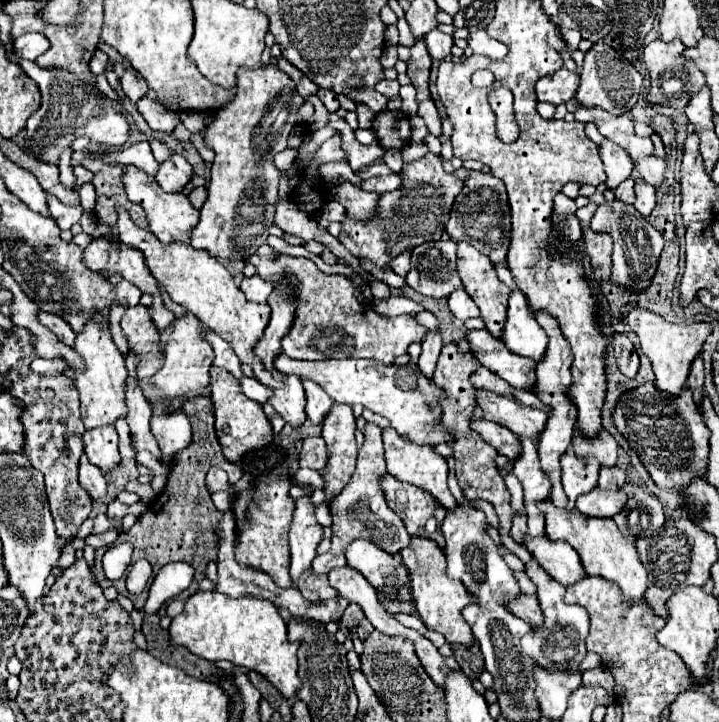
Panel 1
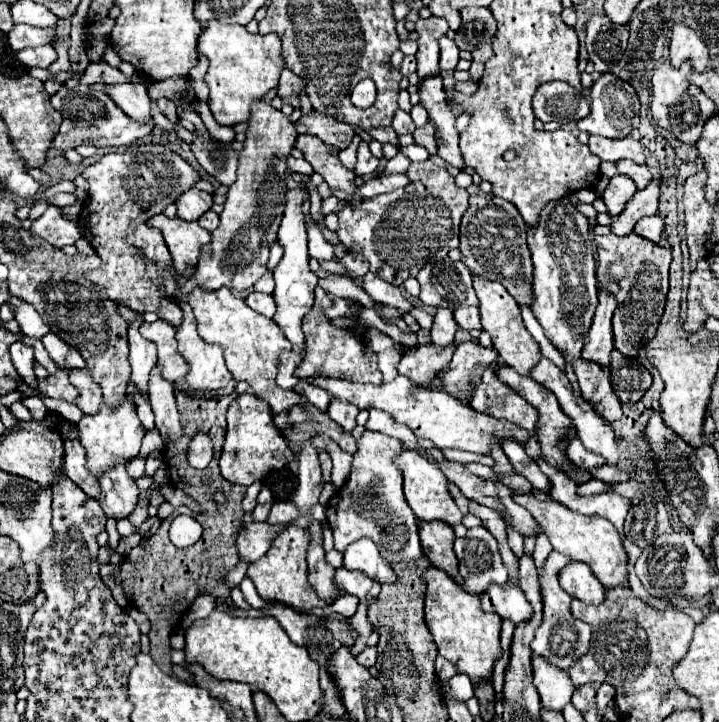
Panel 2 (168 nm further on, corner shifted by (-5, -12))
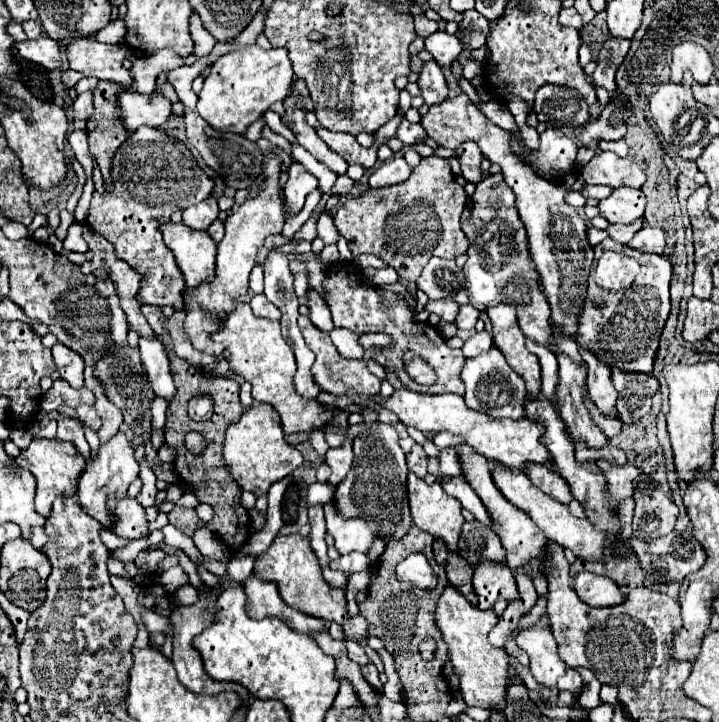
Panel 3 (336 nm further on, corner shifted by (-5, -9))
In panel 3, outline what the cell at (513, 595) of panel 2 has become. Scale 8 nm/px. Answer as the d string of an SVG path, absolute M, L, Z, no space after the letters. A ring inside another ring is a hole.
M482 561L480 565L476 565L472 585L478 595L480 609L492 609L492 605L496 603L498 597L504 597L510 601L514 601L518 597L516 579L504 563Z

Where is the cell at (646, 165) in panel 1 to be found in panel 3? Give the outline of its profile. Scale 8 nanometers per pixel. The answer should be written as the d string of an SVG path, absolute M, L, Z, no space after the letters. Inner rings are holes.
M598 151L592 161L582 167L582 175L590 185L608 185L640 189L646 181L644 171L632 159L620 159L614 153Z

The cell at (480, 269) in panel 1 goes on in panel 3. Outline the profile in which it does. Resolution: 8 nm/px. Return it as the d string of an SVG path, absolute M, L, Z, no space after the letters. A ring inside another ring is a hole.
M496 305L488 309L488 317L492 321L494 329L494 343L504 353L508 365L524 379L526 383L526 397L538 399L542 395L540 389L540 365L536 361L536 355L532 355L524 341L524 333L518 327L516 309L510 305Z

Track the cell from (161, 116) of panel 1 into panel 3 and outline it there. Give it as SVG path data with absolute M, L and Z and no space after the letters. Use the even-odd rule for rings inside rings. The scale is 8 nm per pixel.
M76 39L64 47L70 69L80 71L86 77L108 79L112 83L134 89L132 75L122 67L126 55L124 45L106 45L96 39Z

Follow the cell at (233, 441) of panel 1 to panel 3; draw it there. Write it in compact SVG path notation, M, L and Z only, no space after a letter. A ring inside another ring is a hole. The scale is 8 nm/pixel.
M254 405L252 409L246 409L236 425L228 427L226 443L224 443L224 461L228 465L228 471L236 479L242 491L250 491L256 497L266 495L270 485L290 475L294 469L302 465L302 453L294 447L290 447L284 439L280 415L276 409L270 409L270 405Z

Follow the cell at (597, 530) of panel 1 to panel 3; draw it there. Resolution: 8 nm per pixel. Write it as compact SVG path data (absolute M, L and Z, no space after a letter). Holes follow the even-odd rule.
M496 465L490 473L492 473L492 481L502 491L502 495L508 501L512 501L516 507L520 507L528 515L532 515L532 521L536 521L536 525L540 525L540 529L544 529L544 533L550 541L558 543L564 549L570 549L580 559L586 559L586 561L600 561L602 559L606 535L596 531L588 519L578 519L578 517L570 515L566 505L562 505L560 501L542 493L538 487L534 487L524 471L516 471L516 469L508 469L504 465Z

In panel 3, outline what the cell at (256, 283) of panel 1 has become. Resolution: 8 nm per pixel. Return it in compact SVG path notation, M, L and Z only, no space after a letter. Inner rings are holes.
M254 295L250 301L250 307L252 307L254 315L260 319L280 319L280 315L282 315L280 309L274 303L270 303L264 295Z

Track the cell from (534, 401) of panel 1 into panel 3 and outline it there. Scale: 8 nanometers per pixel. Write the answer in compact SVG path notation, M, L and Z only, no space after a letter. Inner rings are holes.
M626 463L626 465L614 465L614 471L608 471L604 475L608 479L608 491L620 503L622 499L632 495L632 481L634 477L640 475L640 469L632 463Z

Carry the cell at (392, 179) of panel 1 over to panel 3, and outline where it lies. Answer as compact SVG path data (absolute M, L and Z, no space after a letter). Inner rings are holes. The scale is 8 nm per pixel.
M396 155L388 161L384 161L372 175L370 175L370 187L386 187L402 183L410 177L412 167L404 161L402 155Z

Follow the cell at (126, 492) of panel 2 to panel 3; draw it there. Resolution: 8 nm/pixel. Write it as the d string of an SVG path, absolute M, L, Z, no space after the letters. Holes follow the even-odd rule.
M124 497L120 501L112 501L112 513L116 513L116 529L114 533L124 539L142 539L150 535L148 519L144 507L136 499Z

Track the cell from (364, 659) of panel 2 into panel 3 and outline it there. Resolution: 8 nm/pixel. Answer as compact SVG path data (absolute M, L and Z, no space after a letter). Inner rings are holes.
M374 663L364 665L364 667L362 667L362 675L364 675L366 683L368 683L376 693L382 693L382 691L384 691L384 685L382 685L382 683L380 683L380 679L378 679L378 671L376 671Z

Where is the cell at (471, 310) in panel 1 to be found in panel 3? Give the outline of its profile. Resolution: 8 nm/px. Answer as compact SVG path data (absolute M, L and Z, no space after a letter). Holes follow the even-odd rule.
M462 305L460 307L460 313L458 313L456 321L454 321L454 325L458 329L474 329L478 317L480 317L480 311L478 309L474 309L472 305Z

